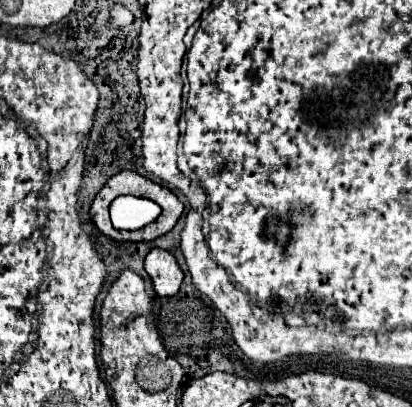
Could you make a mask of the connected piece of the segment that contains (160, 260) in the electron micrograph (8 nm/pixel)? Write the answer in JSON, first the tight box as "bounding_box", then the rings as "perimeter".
{"bounding_box":[146,248,184,296],"perimeter":[[[154,248],[148,252],[146,272],[152,278],[158,296],[174,296],[184,280],[184,272],[180,270],[176,258],[162,248]]]}

